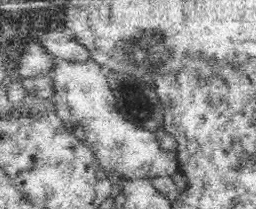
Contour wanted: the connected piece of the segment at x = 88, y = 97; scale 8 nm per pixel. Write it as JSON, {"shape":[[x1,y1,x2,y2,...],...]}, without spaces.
{"shape":[[56,58,54,70,50,70,50,77,54,79,56,94,53,101,58,105,58,115,70,125,70,129,84,141,90,149,96,151,100,165,106,169,108,176,116,174,123,180,152,179,162,176,172,176,179,172,178,151,162,149,158,136,153,131,140,127,121,114,104,67,94,60,88,62,72,62,63,58]]}

